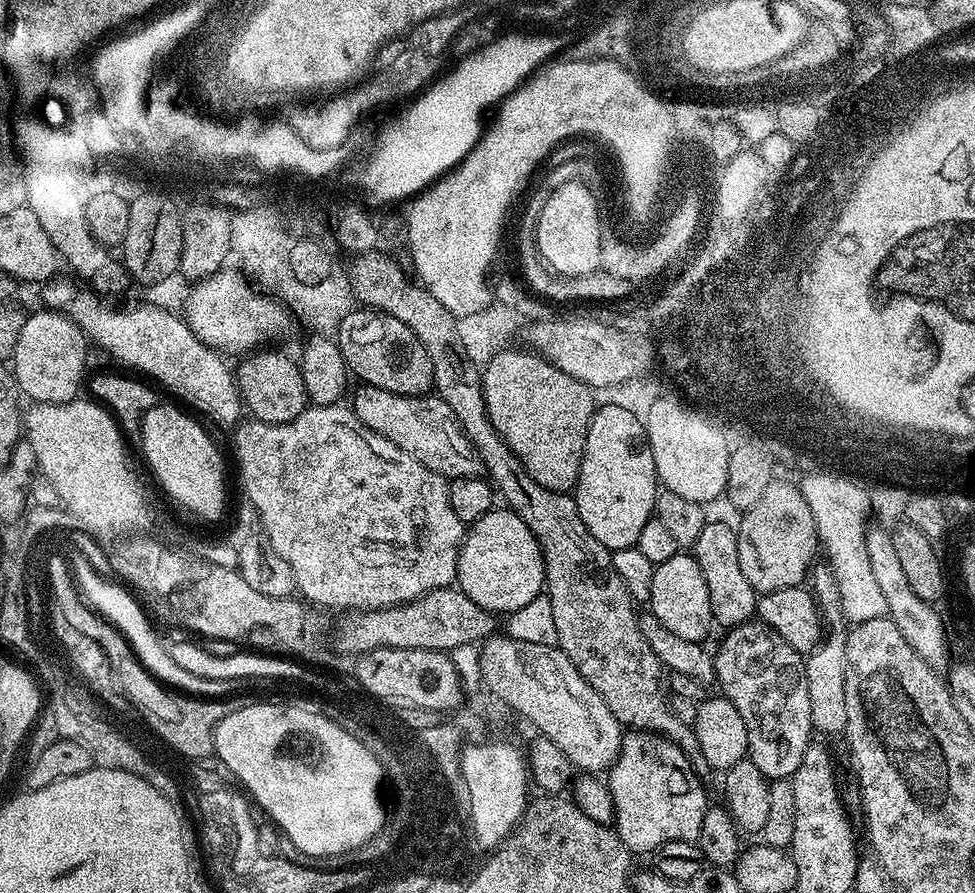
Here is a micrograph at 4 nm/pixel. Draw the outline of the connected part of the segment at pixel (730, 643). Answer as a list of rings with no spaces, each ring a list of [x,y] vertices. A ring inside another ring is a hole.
[[[759,622],[729,628],[725,636],[728,637],[721,642],[720,649],[715,649],[714,652],[715,683],[720,684],[719,691],[730,702],[734,702],[742,722],[746,722],[747,759],[752,760],[754,766],[758,766],[758,770],[762,770],[769,781],[789,779],[798,770],[798,766],[802,766],[802,758],[808,753],[813,743],[812,736],[814,737],[810,718],[810,690],[806,690],[805,657],[796,652],[794,646],[786,642],[786,638]]]

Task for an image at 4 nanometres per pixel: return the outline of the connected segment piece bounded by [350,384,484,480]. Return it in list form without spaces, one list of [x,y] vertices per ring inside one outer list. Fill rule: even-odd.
[[[360,384],[357,389],[356,393],[354,393],[355,391],[351,393],[353,396],[350,401],[350,407],[356,413],[356,417],[366,426],[370,426],[370,430],[374,430],[374,434],[382,434],[382,438],[394,442],[394,446],[398,446],[398,450],[406,450],[406,454],[410,454],[410,458],[418,458],[418,462],[422,462],[422,466],[434,470],[448,480],[463,476],[479,476],[484,472],[482,462],[478,458],[470,438],[466,438],[466,434],[460,429],[458,418],[454,418],[454,410],[450,410],[450,406],[446,406],[446,402],[439,396],[435,394],[399,396],[390,394],[390,390],[378,390],[378,386],[369,384]]]

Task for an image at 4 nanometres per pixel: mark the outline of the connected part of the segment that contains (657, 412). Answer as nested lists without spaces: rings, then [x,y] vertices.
[[[671,395],[648,407],[648,441],[654,454],[657,481],[669,492],[708,506],[711,500],[725,495],[730,443],[715,419],[700,417],[696,410],[687,406],[683,399]]]

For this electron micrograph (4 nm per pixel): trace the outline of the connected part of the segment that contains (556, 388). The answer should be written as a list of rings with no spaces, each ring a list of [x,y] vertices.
[[[515,350],[507,356],[491,356],[483,365],[482,383],[488,417],[494,430],[508,443],[510,450],[514,450],[522,466],[526,466],[526,474],[530,474],[538,486],[546,486],[546,490],[551,492],[571,493],[582,466],[586,434],[594,411],[594,393],[578,378],[563,373],[543,356],[532,350],[527,351]]]

